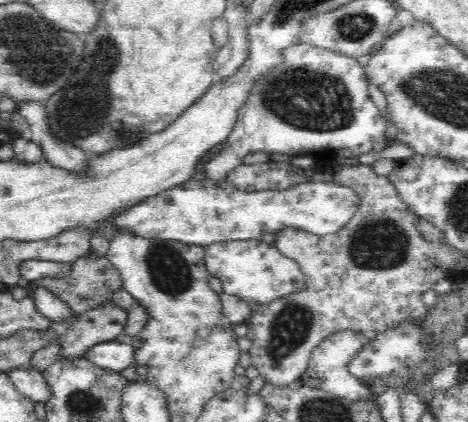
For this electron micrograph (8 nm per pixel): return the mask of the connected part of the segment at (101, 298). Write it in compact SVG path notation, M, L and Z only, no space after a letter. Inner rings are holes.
M91 251L88 256L82 256L80 260L72 263L72 274L68 277L46 277L44 280L38 280L38 288L45 288L54 296L57 296L62 302L65 302L76 314L96 308L105 301L112 300L114 291L122 287L122 277L118 269L104 256L98 256Z

